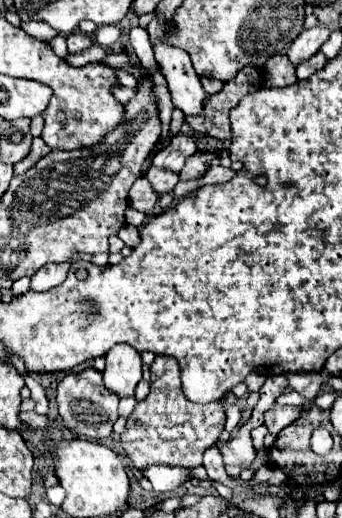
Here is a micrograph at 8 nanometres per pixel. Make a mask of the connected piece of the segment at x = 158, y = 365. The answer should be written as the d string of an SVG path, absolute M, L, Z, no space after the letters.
M158 355L150 365L150 393L146 399L138 401L136 409L128 417L126 429L120 437L122 449L132 459L134 467L144 469L148 465L170 465L170 467L198 467L202 465L202 453L212 447L226 423L226 405L234 405L236 395L228 393L218 403L198 405L186 399L180 387L180 365L176 359Z

